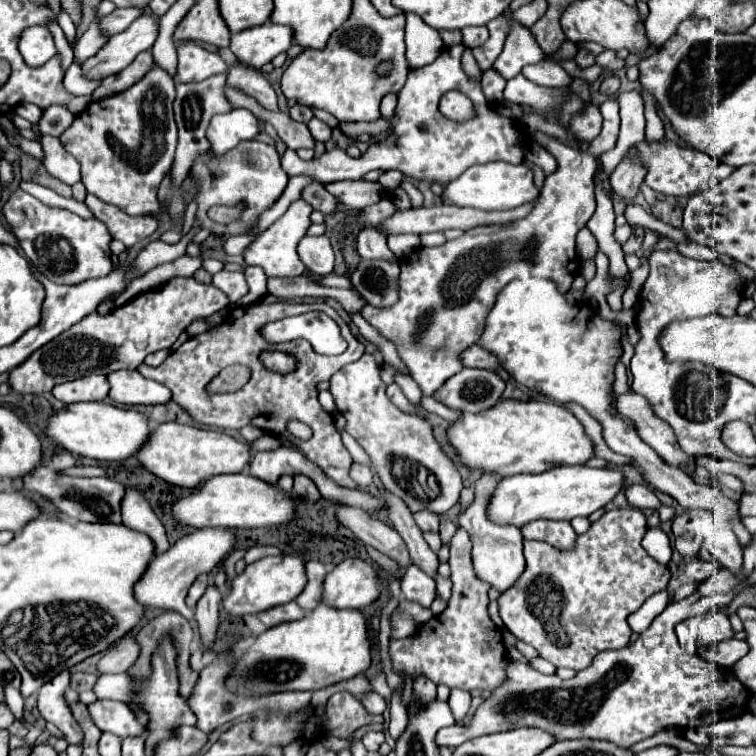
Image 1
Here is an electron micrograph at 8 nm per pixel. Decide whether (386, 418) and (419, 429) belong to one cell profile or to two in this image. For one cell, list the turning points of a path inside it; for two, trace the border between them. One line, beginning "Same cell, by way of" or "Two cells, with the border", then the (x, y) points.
Same cell, by way of (402, 423)

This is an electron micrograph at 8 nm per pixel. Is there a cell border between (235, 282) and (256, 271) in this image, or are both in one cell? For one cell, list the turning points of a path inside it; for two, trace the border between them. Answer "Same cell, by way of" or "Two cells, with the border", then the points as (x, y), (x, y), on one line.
Two cells, with the border (236, 304), (241, 298), (243, 298), (243, 296), (245, 296), (248, 293), (248, 284), (246, 282), (244, 272)

